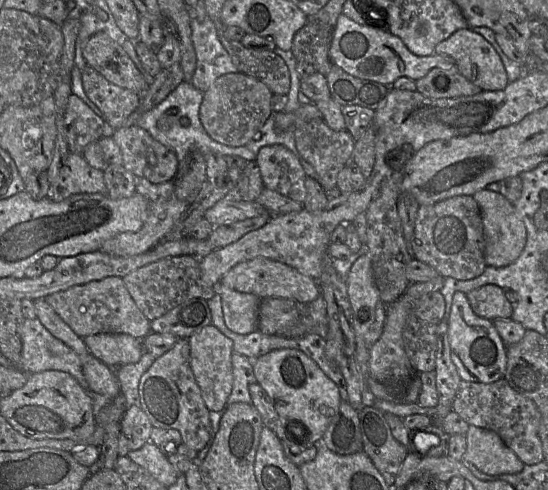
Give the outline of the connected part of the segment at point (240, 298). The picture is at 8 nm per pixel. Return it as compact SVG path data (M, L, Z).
M221 283L213 287L221 296L224 321L231 331L249 334L258 330L260 297L232 290Z

